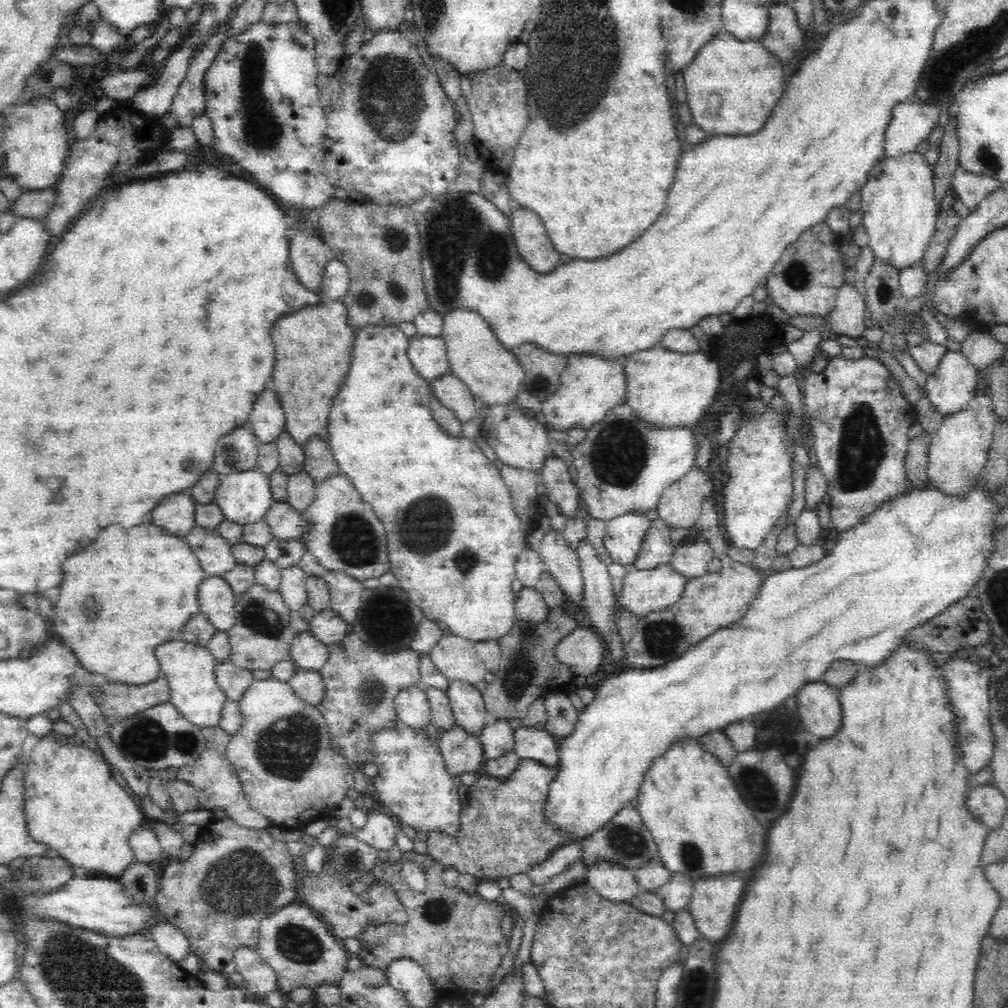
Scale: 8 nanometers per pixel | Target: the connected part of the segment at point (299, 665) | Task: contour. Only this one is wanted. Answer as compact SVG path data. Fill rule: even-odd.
M310 632L295 633L288 650L288 660L296 669L317 671L326 660L326 645Z

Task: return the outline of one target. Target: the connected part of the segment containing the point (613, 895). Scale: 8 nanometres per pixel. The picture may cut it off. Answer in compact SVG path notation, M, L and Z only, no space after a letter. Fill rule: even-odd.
M610 863L591 864L583 881L612 903L629 903L637 894L638 884L633 871Z

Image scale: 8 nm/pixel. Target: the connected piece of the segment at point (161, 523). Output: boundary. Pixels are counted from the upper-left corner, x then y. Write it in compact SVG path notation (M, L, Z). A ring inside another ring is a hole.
M184 492L165 496L158 506L150 510L143 523L160 529L166 535L180 539L195 526L193 505Z

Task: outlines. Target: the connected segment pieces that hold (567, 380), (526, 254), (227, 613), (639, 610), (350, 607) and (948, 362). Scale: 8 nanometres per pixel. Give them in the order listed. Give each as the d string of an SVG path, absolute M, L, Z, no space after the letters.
M568 355L567 368L561 372L558 386L550 397L541 401L541 416L559 438L572 429L586 432L600 422L614 407L622 404L624 373L622 361L610 362L592 355Z
M514 210L509 218L509 229L522 261L540 275L553 273L560 265L560 254L554 251L538 217L530 211Z
M222 576L204 577L198 580L196 607L215 630L225 631L234 624L234 600L236 595Z
M663 564L659 567L646 570L630 568L624 574L624 578L621 580L622 588L620 594L616 596L615 602L618 610L628 610L630 614L638 616L638 618L646 616L648 613L661 611L669 605L675 604L682 595L685 588L685 582L682 577L678 577L668 565Z
M326 571L323 579L329 589L329 607L350 630L353 628L364 590L361 581L340 572Z
M946 351L942 357L941 365L929 376L925 383L928 400L932 410L942 418L951 419L951 416L964 412L969 408L972 398L973 388L976 382L976 374L981 373L961 351Z

